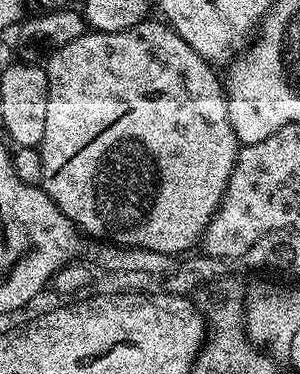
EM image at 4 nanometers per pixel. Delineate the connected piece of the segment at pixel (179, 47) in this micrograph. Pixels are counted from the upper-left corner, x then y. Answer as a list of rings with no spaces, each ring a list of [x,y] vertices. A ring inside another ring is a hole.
[[[149,17],[144,22],[134,25],[130,29],[125,31],[119,31],[118,33],[106,33],[105,31],[93,31],[89,30],[82,37],[78,37],[74,41],[70,41],[70,45],[62,45],[57,51],[51,52],[47,56],[48,63],[46,62],[46,70],[48,72],[48,100],[46,101],[46,133],[42,137],[42,141],[39,145],[39,152],[41,155],[42,169],[42,186],[45,193],[51,197],[56,203],[56,207],[65,215],[69,223],[75,225],[85,236],[88,235],[112,235],[113,244],[119,245],[124,249],[135,249],[138,247],[145,247],[151,251],[157,251],[158,253],[166,253],[173,257],[179,256],[179,251],[188,251],[192,246],[201,242],[205,229],[208,227],[208,222],[212,220],[212,215],[220,207],[220,202],[224,199],[224,194],[228,188],[228,182],[230,181],[230,173],[234,169],[236,164],[236,158],[241,149],[241,142],[237,139],[234,129],[230,125],[230,113],[228,112],[228,97],[226,94],[225,84],[216,76],[217,68],[208,60],[202,58],[198,53],[194,53],[194,49],[190,45],[186,45],[186,41],[182,41],[182,37],[178,37],[175,30],[168,26],[163,21],[157,21],[155,18]]]

